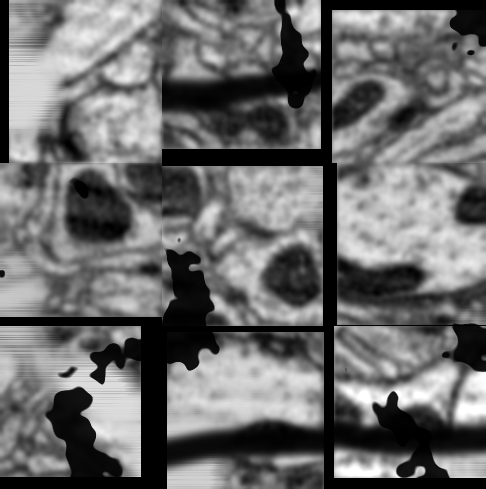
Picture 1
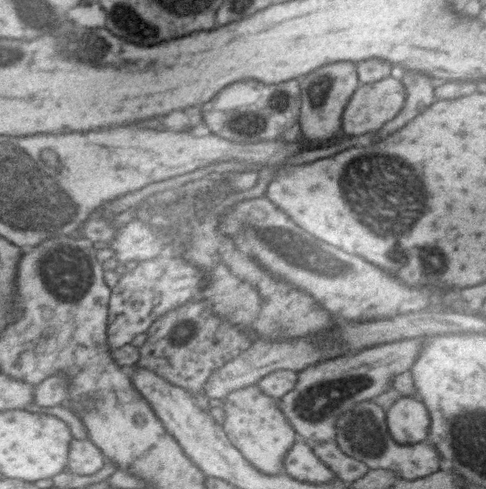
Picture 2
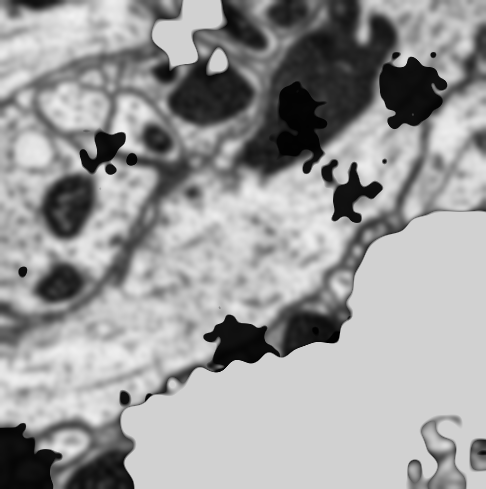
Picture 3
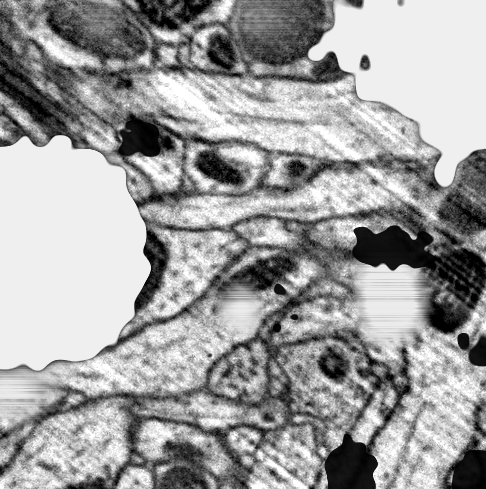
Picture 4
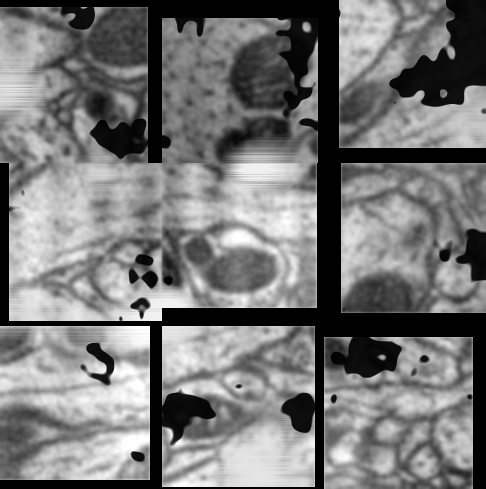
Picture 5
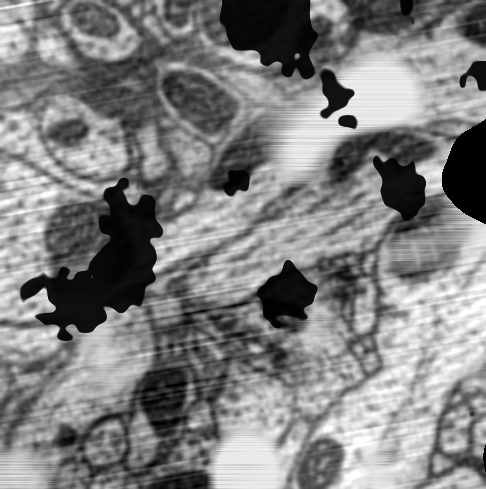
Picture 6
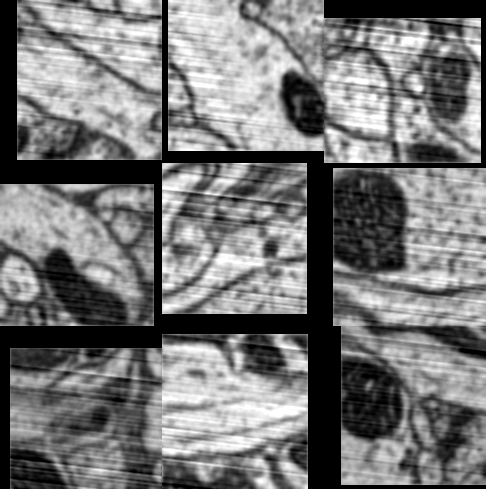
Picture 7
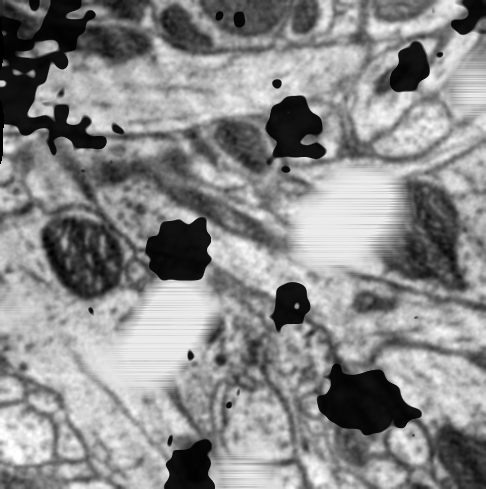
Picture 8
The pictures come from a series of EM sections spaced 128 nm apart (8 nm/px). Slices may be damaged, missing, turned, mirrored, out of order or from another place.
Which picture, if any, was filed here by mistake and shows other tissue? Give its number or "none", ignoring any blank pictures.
1

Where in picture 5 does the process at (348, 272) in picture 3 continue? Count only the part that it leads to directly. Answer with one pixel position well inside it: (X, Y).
(35, 137)

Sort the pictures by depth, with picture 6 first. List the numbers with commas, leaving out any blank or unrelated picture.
6, 7, 8, 4, 2, 5, 3

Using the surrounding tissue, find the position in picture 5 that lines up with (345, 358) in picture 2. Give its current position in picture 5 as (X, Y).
(166, 370)

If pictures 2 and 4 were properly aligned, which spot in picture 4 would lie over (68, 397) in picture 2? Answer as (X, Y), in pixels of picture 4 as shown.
(460, 416)

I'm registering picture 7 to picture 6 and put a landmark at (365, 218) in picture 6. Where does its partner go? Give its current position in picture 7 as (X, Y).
(414, 363)

